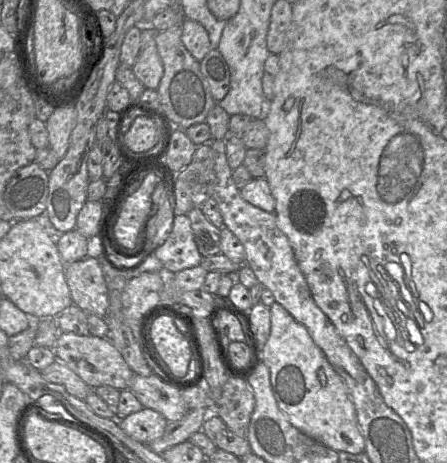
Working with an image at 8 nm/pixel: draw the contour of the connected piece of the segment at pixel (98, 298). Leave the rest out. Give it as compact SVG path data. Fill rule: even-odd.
M93 247L89 256L65 264L65 278L73 304L86 313L104 317L109 307L109 295L97 257Z

